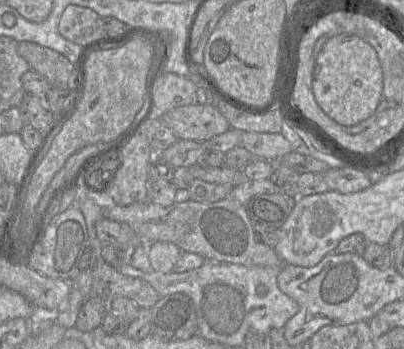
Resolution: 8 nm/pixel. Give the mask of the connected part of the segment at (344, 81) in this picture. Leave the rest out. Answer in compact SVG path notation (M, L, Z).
M354 34L329 38L317 56L312 89L320 108L337 123L353 126L368 119L379 105L383 92L383 72L376 50Z

